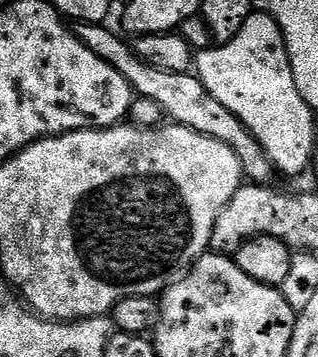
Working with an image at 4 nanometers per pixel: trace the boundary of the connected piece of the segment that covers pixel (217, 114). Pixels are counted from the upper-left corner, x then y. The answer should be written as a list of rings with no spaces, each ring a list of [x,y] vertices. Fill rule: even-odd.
[[[77,23],[74,30],[76,36],[86,45],[86,49],[90,49],[90,53],[94,53],[94,57],[102,57],[102,61],[106,61],[106,65],[118,69],[118,73],[122,73],[122,77],[126,77],[133,92],[139,98],[149,99],[158,104],[161,112],[167,118],[168,115],[172,118],[169,120],[173,124],[189,127],[192,131],[202,133],[206,137],[214,137],[218,141],[230,145],[230,149],[234,149],[234,153],[242,165],[245,176],[253,184],[268,185],[273,182],[274,168],[270,157],[266,157],[262,145],[258,145],[258,141],[252,136],[250,129],[246,129],[246,125],[242,125],[242,121],[238,121],[238,117],[234,117],[234,113],[230,113],[230,109],[226,109],[226,105],[222,105],[216,98],[210,97],[206,85],[202,85],[202,81],[197,75],[186,71],[170,73],[150,65],[142,57],[138,57],[131,42],[123,43],[108,28],[108,25]]]

